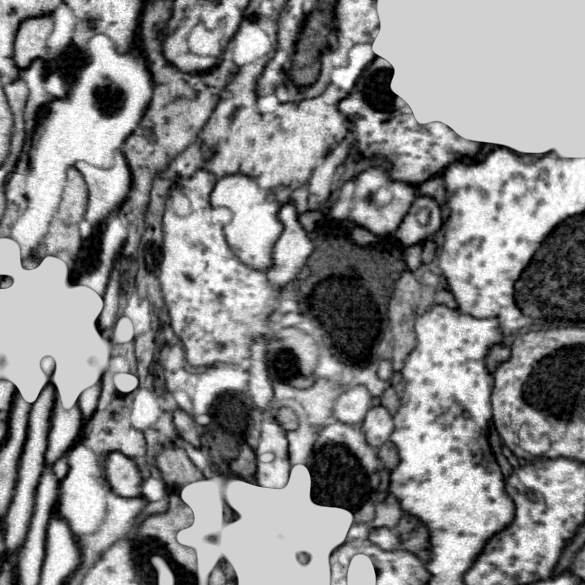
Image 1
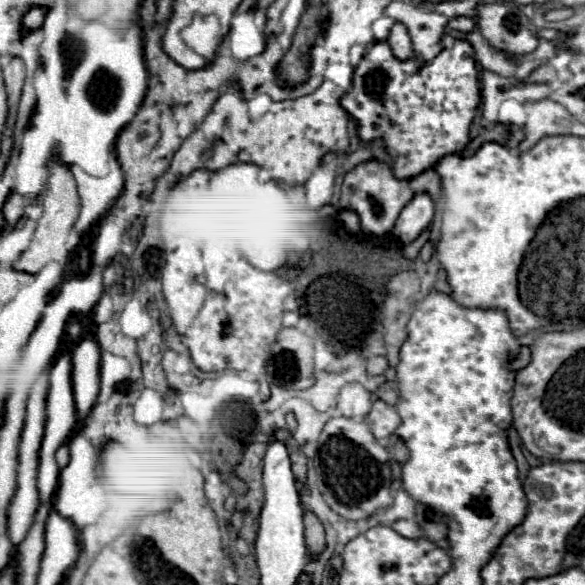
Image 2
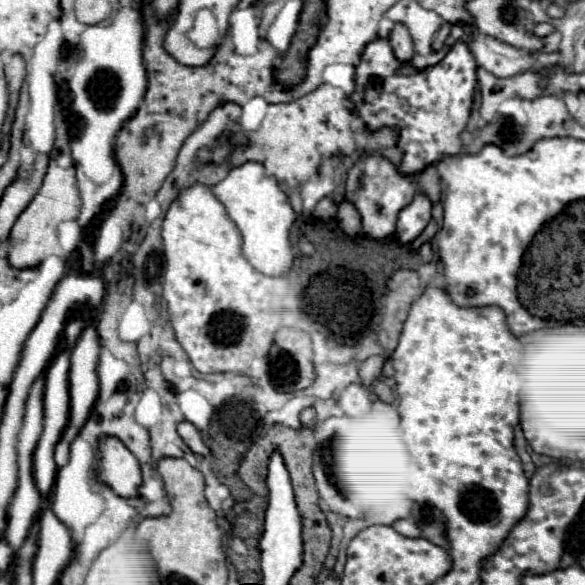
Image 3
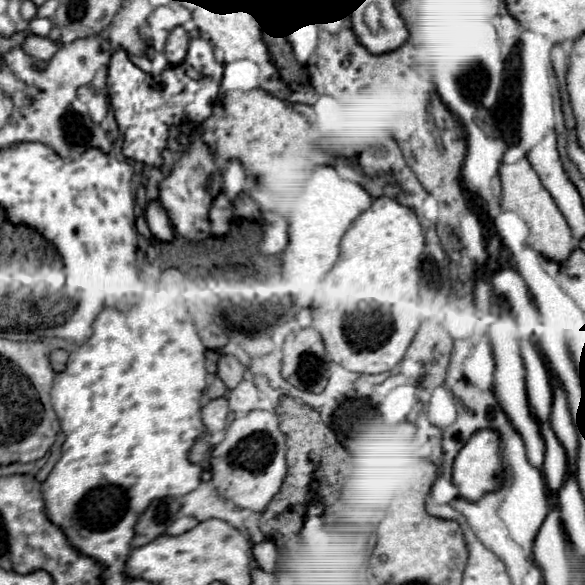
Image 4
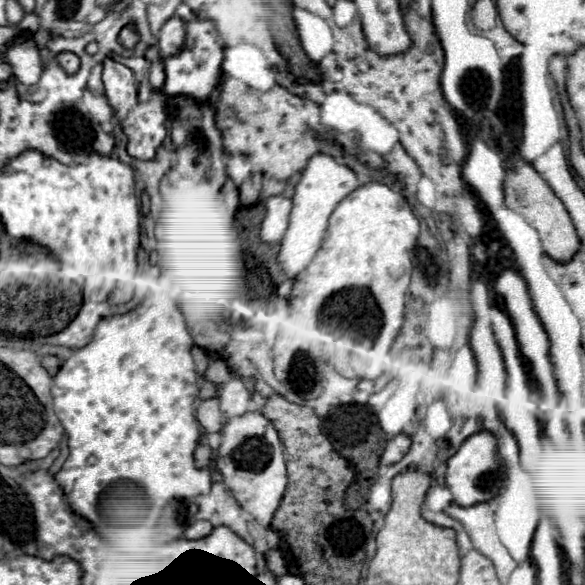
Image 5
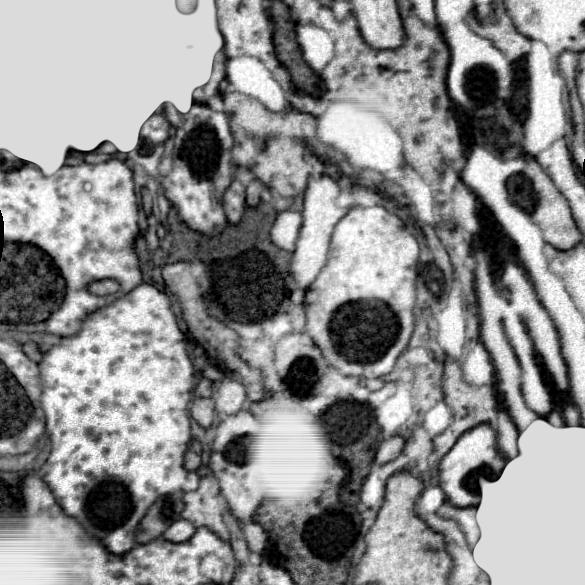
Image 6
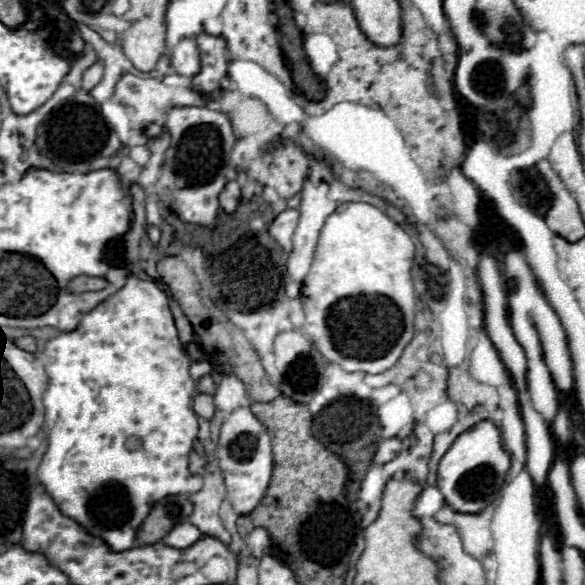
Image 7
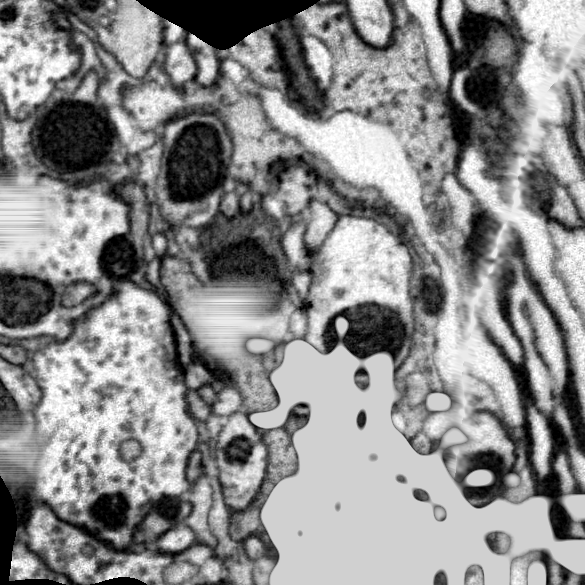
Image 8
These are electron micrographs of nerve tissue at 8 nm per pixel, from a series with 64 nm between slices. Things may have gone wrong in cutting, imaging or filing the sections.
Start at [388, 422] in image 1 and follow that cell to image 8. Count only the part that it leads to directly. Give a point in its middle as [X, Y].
[200, 410]

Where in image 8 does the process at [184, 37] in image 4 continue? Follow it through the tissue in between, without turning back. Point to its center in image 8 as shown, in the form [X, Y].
[181, 64]

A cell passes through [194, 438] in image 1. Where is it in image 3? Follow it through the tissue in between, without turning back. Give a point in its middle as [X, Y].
[190, 436]

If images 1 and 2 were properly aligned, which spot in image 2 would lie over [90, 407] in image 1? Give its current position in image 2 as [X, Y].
[90, 397]

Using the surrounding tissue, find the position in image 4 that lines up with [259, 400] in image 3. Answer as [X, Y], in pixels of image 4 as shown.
[332, 397]

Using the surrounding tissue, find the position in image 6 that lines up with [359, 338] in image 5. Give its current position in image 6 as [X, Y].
[373, 339]

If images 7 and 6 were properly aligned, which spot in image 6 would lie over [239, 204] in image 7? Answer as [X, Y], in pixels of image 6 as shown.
[243, 207]

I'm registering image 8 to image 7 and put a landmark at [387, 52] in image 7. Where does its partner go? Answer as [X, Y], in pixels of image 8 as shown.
[383, 59]

